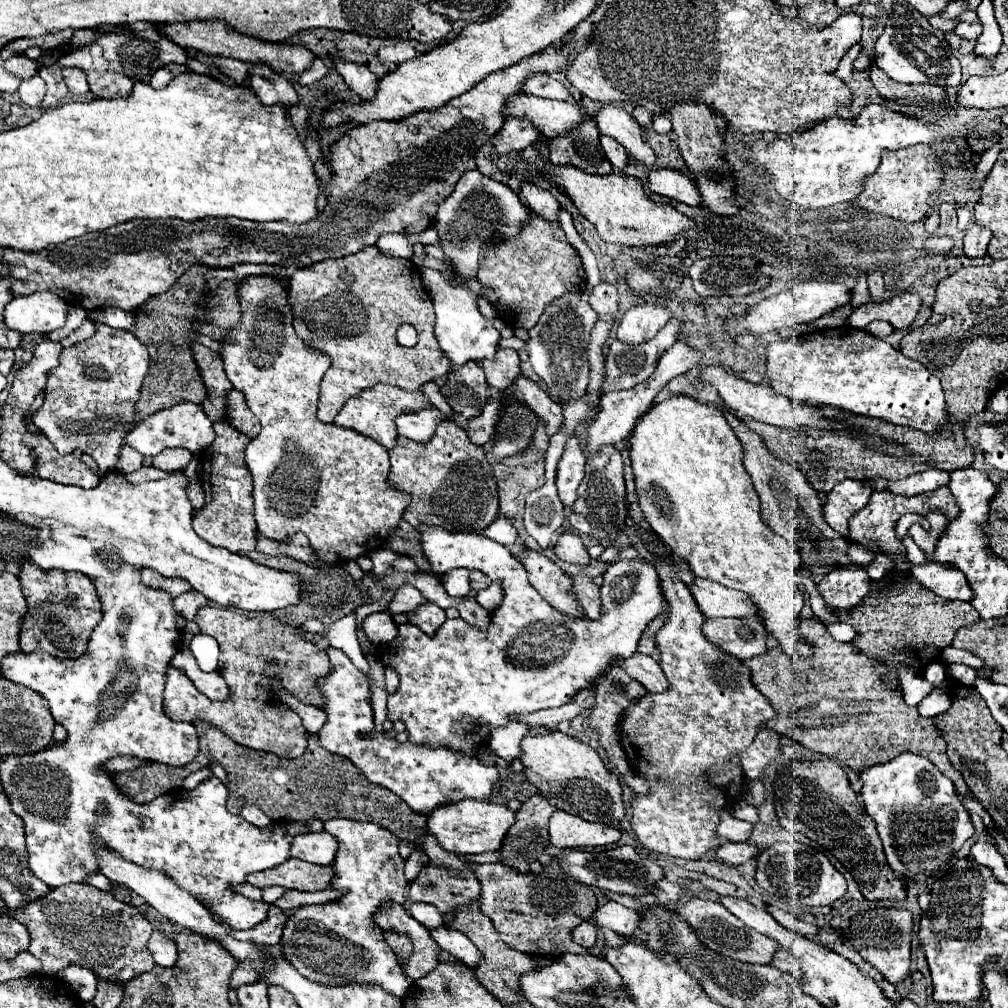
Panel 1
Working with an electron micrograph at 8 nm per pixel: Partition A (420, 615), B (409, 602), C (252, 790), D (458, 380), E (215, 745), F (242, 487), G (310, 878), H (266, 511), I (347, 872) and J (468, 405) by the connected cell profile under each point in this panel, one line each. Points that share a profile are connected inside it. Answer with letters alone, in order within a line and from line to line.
A
B
C E
D J
F
G
H
I

